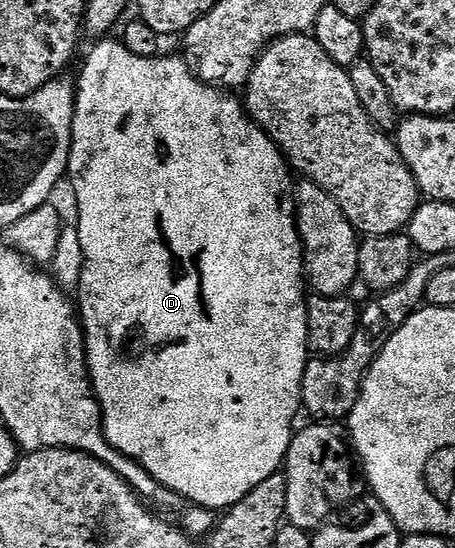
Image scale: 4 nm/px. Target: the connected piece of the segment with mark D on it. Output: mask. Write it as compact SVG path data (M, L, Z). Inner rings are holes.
M102 38L102 39L99 39L99 40L98 40L98 41L97 41L97 43L95 43L95 44L98 44L98 45L96 45L96 46L95 46L95 48L94 48L94 49L92 49L92 50L91 50L91 52L90 52L90 57L88 57L88 58L87 58L87 60L86 60L86 65L84 65L84 66L83 66L83 68L82 68L82 77L80 77L80 78L79 78L79 77L77 77L77 80L76 80L76 99L75 99L75 101L74 101L74 125L73 125L73 126L72 126L72 146L71 146L71 147L70 147L70 166L69 166L69 169L68 169L68 184L69 184L69 180L70 180L70 184L71 184L71 186L72 186L72 187L74 187L74 200L75 200L75 202L76 202L76 203L78 203L78 221L76 221L76 227L77 227L77 230L78 230L78 237L79 237L79 238L80 238L80 250L84 250L84 274L83 274L83 275L82 275L82 277L81 277L81 278L80 278L80 282L79 282L79 283L78 283L78 291L77 291L77 293L76 293L76 307L77 307L77 309L78 309L78 315L79 315L79 317L80 317L80 319L81 319L81 321L82 321L82 332L83 332L83 334L85 334L85 336L86 336L86 369L87 369L87 370L88 370L88 371L89 371L89 372L90 372L90 386L91 386L91 388L93 388L93 390L94 390L94 396L95 396L95 398L97 398L97 399L98 399L98 404L99 404L99 405L100 405L100 407L101 407L101 408L102 408L102 435L103 435L103 436L105 436L105 438L106 438L106 440L107 440L107 442L109 442L109 443L110 443L110 445L112 445L112 447L113 447L113 448L115 448L115 449L116 449L116 450L117 450L117 452L119 452L119 453L120 453L120 454L124 454L124 455L125 455L125 456L126 456L126 457L127 457L127 458L128 458L128 459L129 459L129 460L135 460L135 461L136 461L136 462L137 462L137 464L139 464L139 466L140 466L140 467L141 467L141 468L143 468L143 470L144 470L144 471L145 471L145 472L146 472L146 473L147 473L147 474L149 474L149 476L150 476L150 477L151 477L151 478L153 478L153 480L154 480L154 481L155 481L155 482L157 482L157 483L158 483L158 484L162 484L162 485L163 485L163 486L165 486L165 487L166 487L166 488L167 488L167 489L168 489L168 490L172 490L172 491L173 491L173 492L175 492L175 493L176 493L176 494L180 494L180 495L181 495L181 496L182 496L182 499L183 499L183 501L186 501L186 502L189 502L189 503L190 503L190 504L191 504L191 505L194 505L194 506L197 506L197 507L199 507L199 508L209 508L209 509L211 509L211 510L225 510L225 509L228 509L228 508L231 508L231 506L233 506L233 505L234 505L234 504L239 504L239 503L240 503L240 501L242 501L242 499L243 499L243 498L244 498L244 497L246 497L246 495L248 495L248 493L250 493L250 492L251 492L251 491L252 491L252 490L256 490L256 486L260 486L260 482L264 482L264 478L272 478L272 474L276 474L276 473L277 473L277 472L279 472L279 471L280 471L280 469L281 469L281 468L282 468L282 467L283 467L283 465L285 465L285 463L286 463L286 455L287 455L287 454L288 454L288 450L289 450L289 449L290 449L290 443L291 443L291 442L292 442L292 438L293 438L293 437L294 437L294 433L295 433L295 431L296 431L296 423L295 423L295 424L294 424L294 419L296 419L296 418L297 418L297 416L298 416L298 412L299 412L299 416L300 416L300 413L301 413L301 412L302 412L302 411L303 411L303 406L302 406L302 383L303 383L303 382L304 382L304 370L305 370L305 369L306 369L306 361L307 361L307 359L308 359L308 322L307 322L307 321L306 321L306 306L307 306L307 303L308 303L308 288L307 288L307 285L306 285L306 284L305 284L305 283L304 283L304 265L303 265L303 263L302 263L302 243L301 243L301 242L300 242L300 238L299 238L299 237L298 237L298 227L297 227L297 226L296 226L296 218L295 218L295 217L294 217L294 193L293 193L293 191L292 191L292 183L291 183L291 184L290 184L290 176L291 176L291 177L292 177L292 169L291 169L291 167L290 167L290 165L289 165L289 164L287 164L287 162L286 162L286 158L285 158L285 156L283 156L283 155L282 155L282 150L281 150L281 149L280 149L280 148L277 148L277 146L275 146L275 144L274 144L274 143L273 143L273 142L272 142L272 138L271 138L271 137L270 137L270 136L269 136L269 135L268 135L268 134L267 134L267 133L266 133L266 132L265 132L265 130L264 130L264 129L262 129L262 128L259 128L259 127L258 127L258 125L257 125L257 124L255 124L255 123L254 123L254 121L253 121L253 120L251 120L251 119L250 119L250 117L249 117L249 116L247 116L247 114L246 114L246 110L245 110L245 107L244 107L244 104L243 104L243 101L242 101L242 100L241 100L241 99L239 99L239 97L238 97L238 100L237 100L237 98L236 98L236 97L234 97L234 96L237 96L237 95L234 95L234 94L231 94L231 93L230 93L230 92L229 92L229 91L226 91L226 90L223 90L223 89L220 89L220 88L211 88L211 87L210 87L210 85L208 85L208 84L206 84L206 83L204 83L204 82L203 82L203 81L202 81L202 80L199 80L199 79L198 79L198 77L197 77L197 76L195 76L195 75L194 75L194 73L193 73L193 71L192 71L192 69L191 69L191 67L190 67L190 65L189 65L189 64L187 64L187 63L186 63L186 61L185 61L185 59L182 59L182 58L179 58L179 57L178 57L178 60L177 60L177 58L176 58L176 57L174 57L174 56L169 56L169 54L163 54L163 55L160 55L160 56L153 56L153 57L152 57L152 58L140 58L140 57L139 57L139 56L137 56L137 55L136 55L136 54L132 54L132 53L131 53L131 52L129 52L129 51L128 51L128 49L126 49L126 47L125 47L125 46L124 46L124 45L122 45L122 43L120 43L120 42L119 42L119 41L118 41L118 40L117 40L117 39L114 39L114 40L110 40L110 39L114 39L114 38Z

